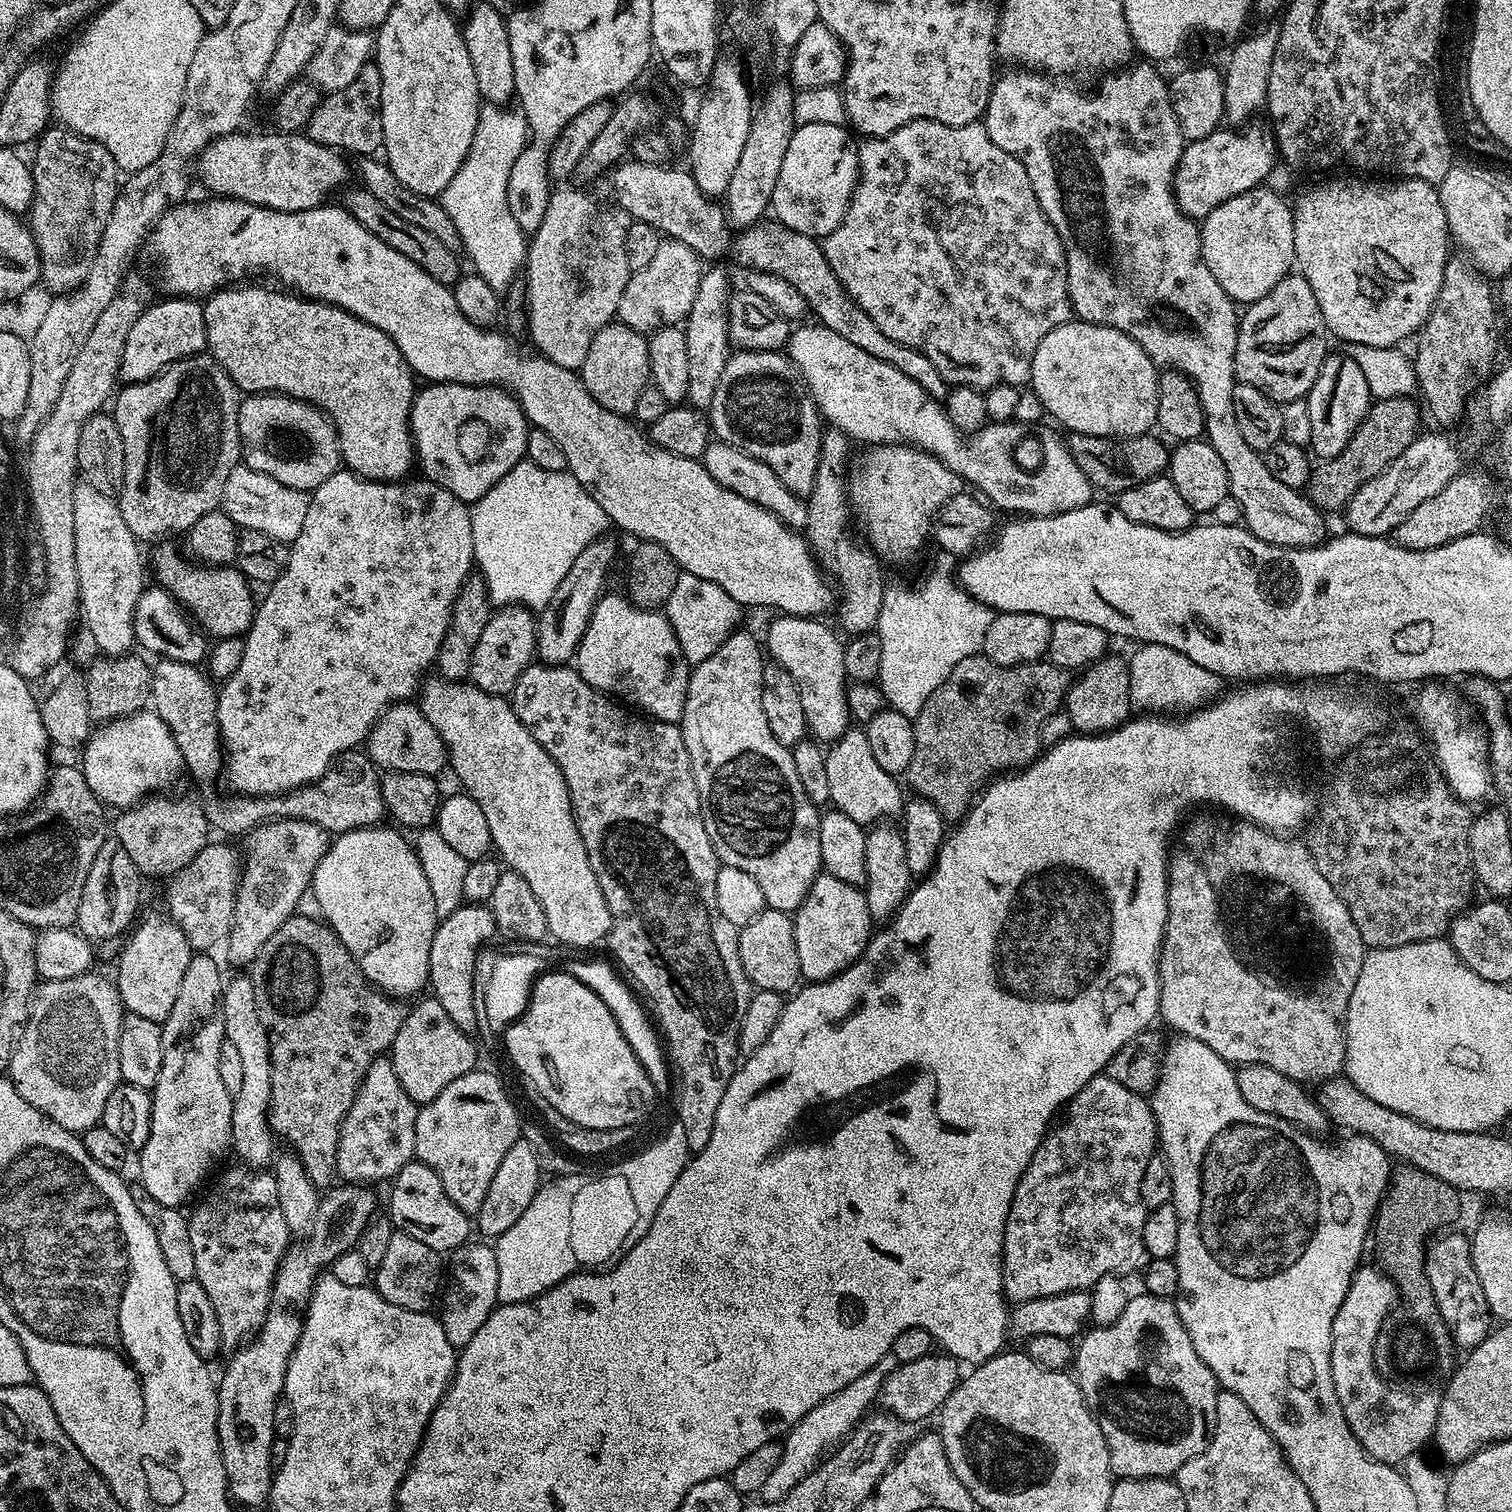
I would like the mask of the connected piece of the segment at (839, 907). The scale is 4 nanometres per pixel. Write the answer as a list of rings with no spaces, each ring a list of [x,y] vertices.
[[[827,874],[817,876],[810,886],[802,906],[794,913],[792,925],[800,975],[808,982],[829,980],[849,968],[874,935],[874,921],[866,906],[863,887]]]

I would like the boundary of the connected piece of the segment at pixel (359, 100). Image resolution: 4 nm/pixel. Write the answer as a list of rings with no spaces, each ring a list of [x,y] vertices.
[[[369,62],[341,92],[327,93],[308,120],[306,135],[327,148],[348,152],[372,154],[384,142],[380,117],[380,72],[375,63]]]

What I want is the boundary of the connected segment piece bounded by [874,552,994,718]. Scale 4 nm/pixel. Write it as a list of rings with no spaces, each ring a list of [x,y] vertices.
[[[940,552],[937,557],[921,584],[907,588],[904,584],[889,583],[885,587],[874,629],[882,646],[878,683],[887,707],[909,718],[920,713],[930,694],[946,682],[950,670],[962,658],[975,656],[983,649],[986,629],[994,615],[993,609],[960,587],[954,575],[957,557],[948,552]]]

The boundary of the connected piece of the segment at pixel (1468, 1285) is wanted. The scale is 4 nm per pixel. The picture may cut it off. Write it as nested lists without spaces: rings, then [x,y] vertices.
[[[1456,1230],[1445,1231],[1429,1240],[1424,1250],[1424,1269],[1440,1316],[1453,1338],[1455,1347],[1471,1350],[1488,1337],[1494,1327],[1494,1317],[1482,1292],[1478,1273],[1472,1265],[1472,1241],[1467,1235],[1464,1237],[1462,1233],[1452,1231]]]

